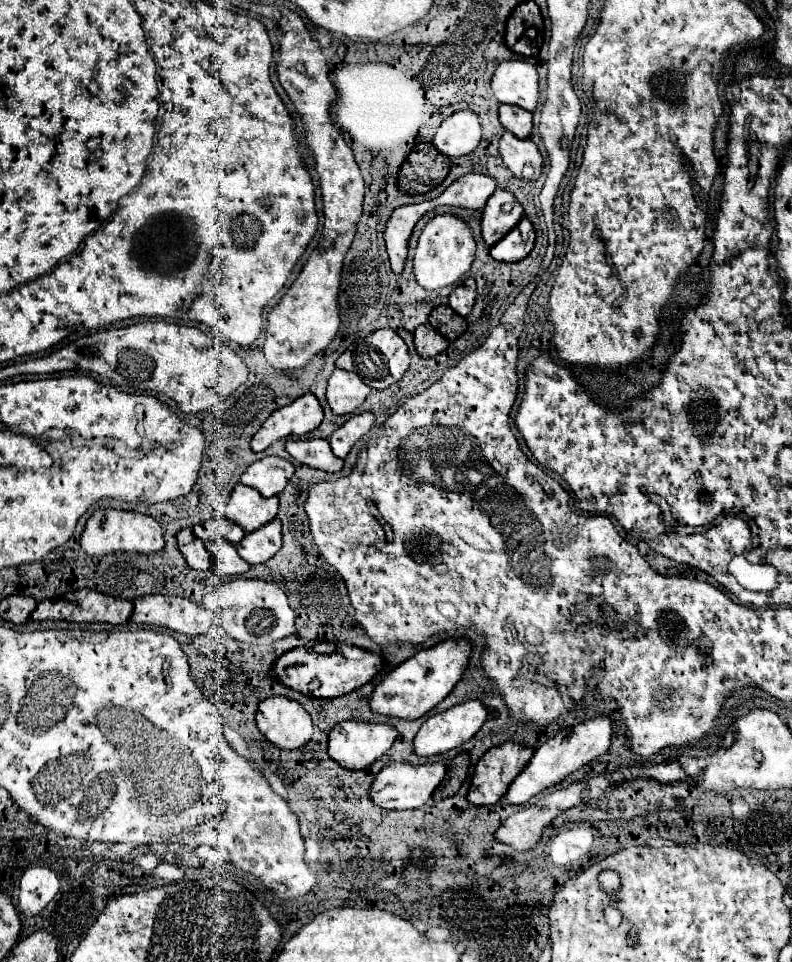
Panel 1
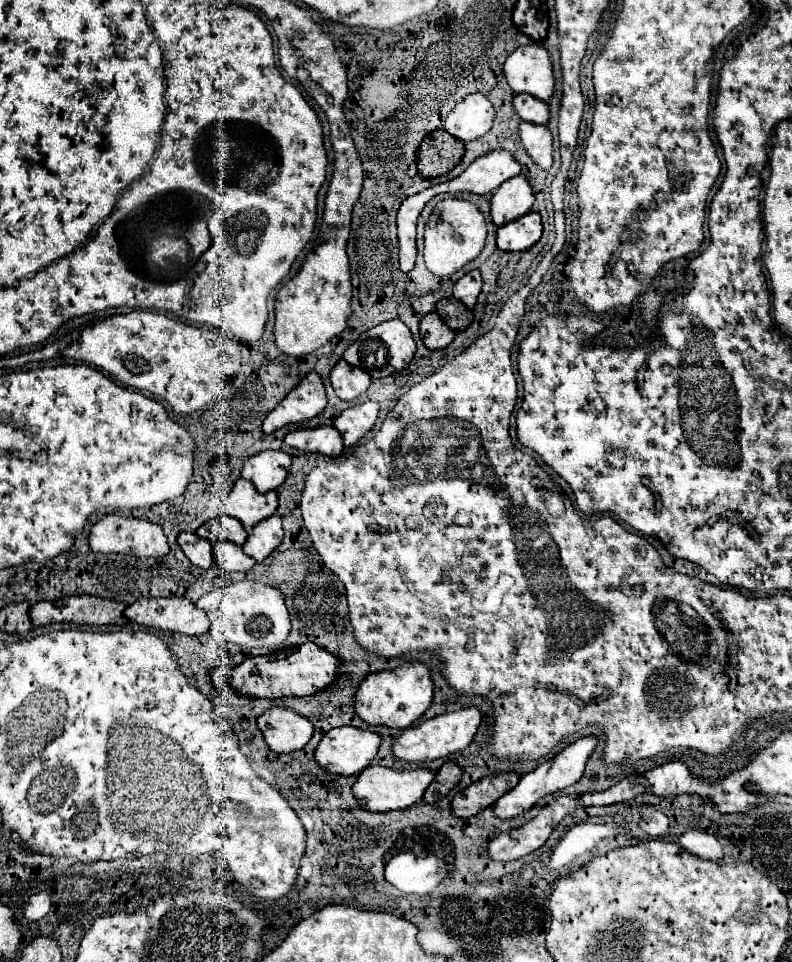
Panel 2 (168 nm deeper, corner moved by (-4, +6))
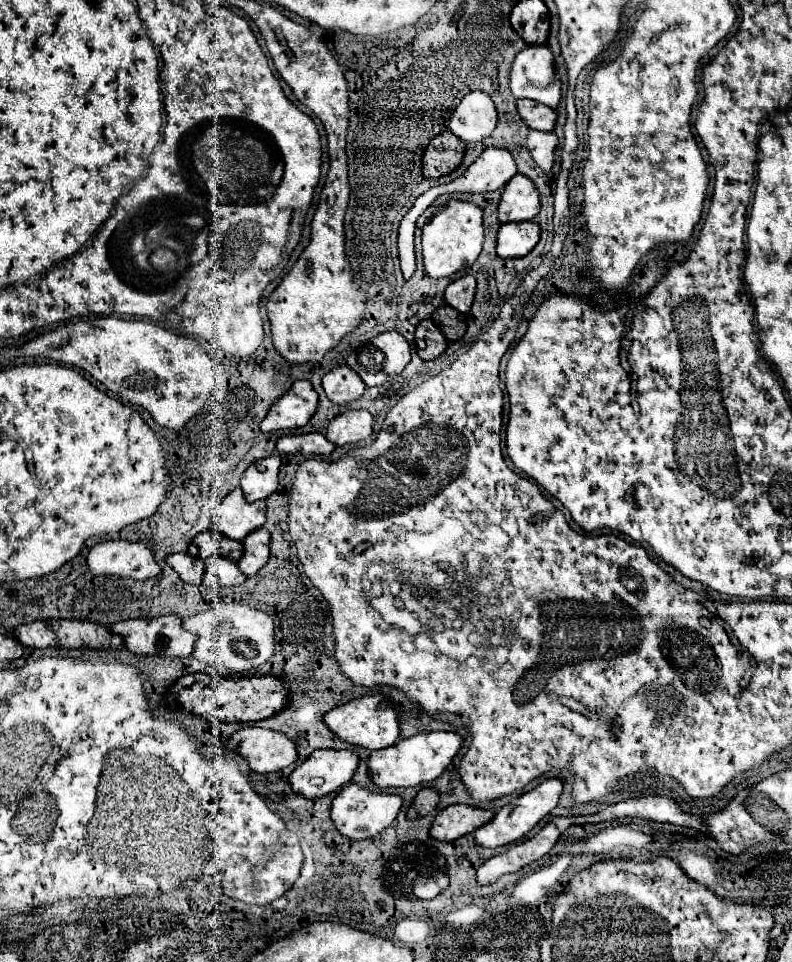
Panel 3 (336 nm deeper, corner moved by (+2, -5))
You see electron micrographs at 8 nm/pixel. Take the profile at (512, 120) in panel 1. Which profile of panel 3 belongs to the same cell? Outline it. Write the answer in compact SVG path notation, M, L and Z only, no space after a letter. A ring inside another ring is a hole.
M519 99L517 109L519 109L519 115L521 115L523 123L529 125L529 129L553 131L557 115L555 115L555 111L551 107L541 105L537 101L529 101L529 99Z

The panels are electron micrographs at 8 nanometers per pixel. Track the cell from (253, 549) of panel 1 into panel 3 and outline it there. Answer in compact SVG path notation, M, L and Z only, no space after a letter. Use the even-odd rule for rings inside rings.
M265 527L249 533L243 541L243 557L239 559L239 569L245 575L255 575L269 559L269 541L271 535Z

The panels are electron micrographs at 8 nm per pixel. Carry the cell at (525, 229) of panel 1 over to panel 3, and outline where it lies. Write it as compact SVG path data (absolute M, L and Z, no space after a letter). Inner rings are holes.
M505 223L497 233L497 255L501 259L525 257L539 241L539 225L527 223Z

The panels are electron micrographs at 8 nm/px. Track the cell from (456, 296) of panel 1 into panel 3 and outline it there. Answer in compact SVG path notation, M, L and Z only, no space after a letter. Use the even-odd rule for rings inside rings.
M471 275L455 279L445 289L445 301L447 301L447 305L455 307L459 313L469 313L471 303L473 303L473 295L475 295L475 279Z

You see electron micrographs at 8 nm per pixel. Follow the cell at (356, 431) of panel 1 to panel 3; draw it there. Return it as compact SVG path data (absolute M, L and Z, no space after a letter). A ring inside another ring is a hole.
M359 409L335 417L329 423L325 437L337 447L343 447L347 443L365 441L371 433L373 433L373 415L365 409Z

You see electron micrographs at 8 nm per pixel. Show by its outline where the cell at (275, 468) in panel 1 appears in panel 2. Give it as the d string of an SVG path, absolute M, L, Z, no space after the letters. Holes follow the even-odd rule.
M263 450L245 462L241 476L253 482L257 492L269 492L285 482L289 466L291 466L291 456L287 452Z

